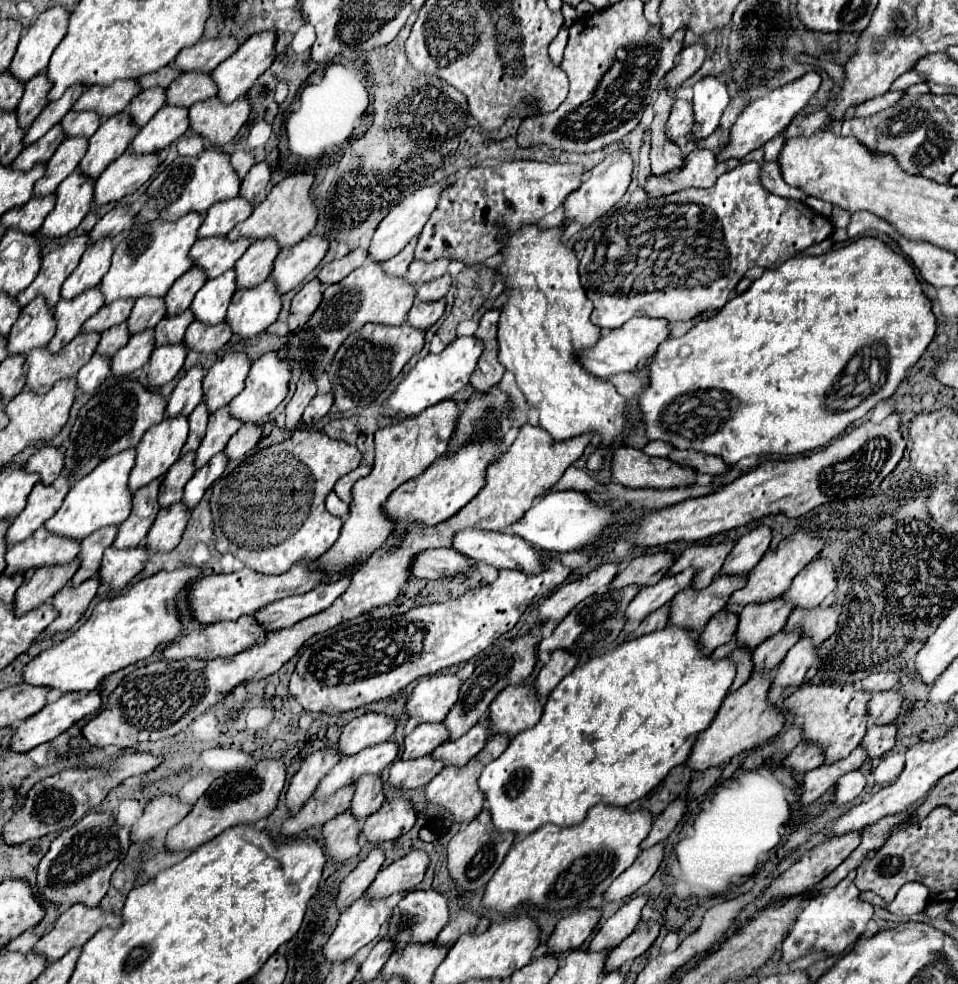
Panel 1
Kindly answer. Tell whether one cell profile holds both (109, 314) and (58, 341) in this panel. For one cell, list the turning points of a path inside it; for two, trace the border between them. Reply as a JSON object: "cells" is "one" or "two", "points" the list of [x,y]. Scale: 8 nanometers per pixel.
{"cells":"two","points":[[81,331],[82,327],[84,326],[84,323],[88,319],[90,319],[92,315],[95,315],[105,304]]}

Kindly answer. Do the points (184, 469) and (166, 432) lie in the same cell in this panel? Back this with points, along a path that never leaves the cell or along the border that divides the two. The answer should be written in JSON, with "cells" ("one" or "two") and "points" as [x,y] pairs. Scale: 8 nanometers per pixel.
{"cells":"two","points":[[162,479],[163,476],[165,476],[165,474],[170,470],[170,467],[172,467],[172,465],[174,465],[174,463],[178,461],[181,455]]}

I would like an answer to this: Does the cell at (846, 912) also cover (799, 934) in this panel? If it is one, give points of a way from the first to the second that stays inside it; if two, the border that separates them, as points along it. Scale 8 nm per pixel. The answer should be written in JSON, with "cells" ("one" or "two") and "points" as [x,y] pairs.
{"cells":"one","points":[[807,926]]}

